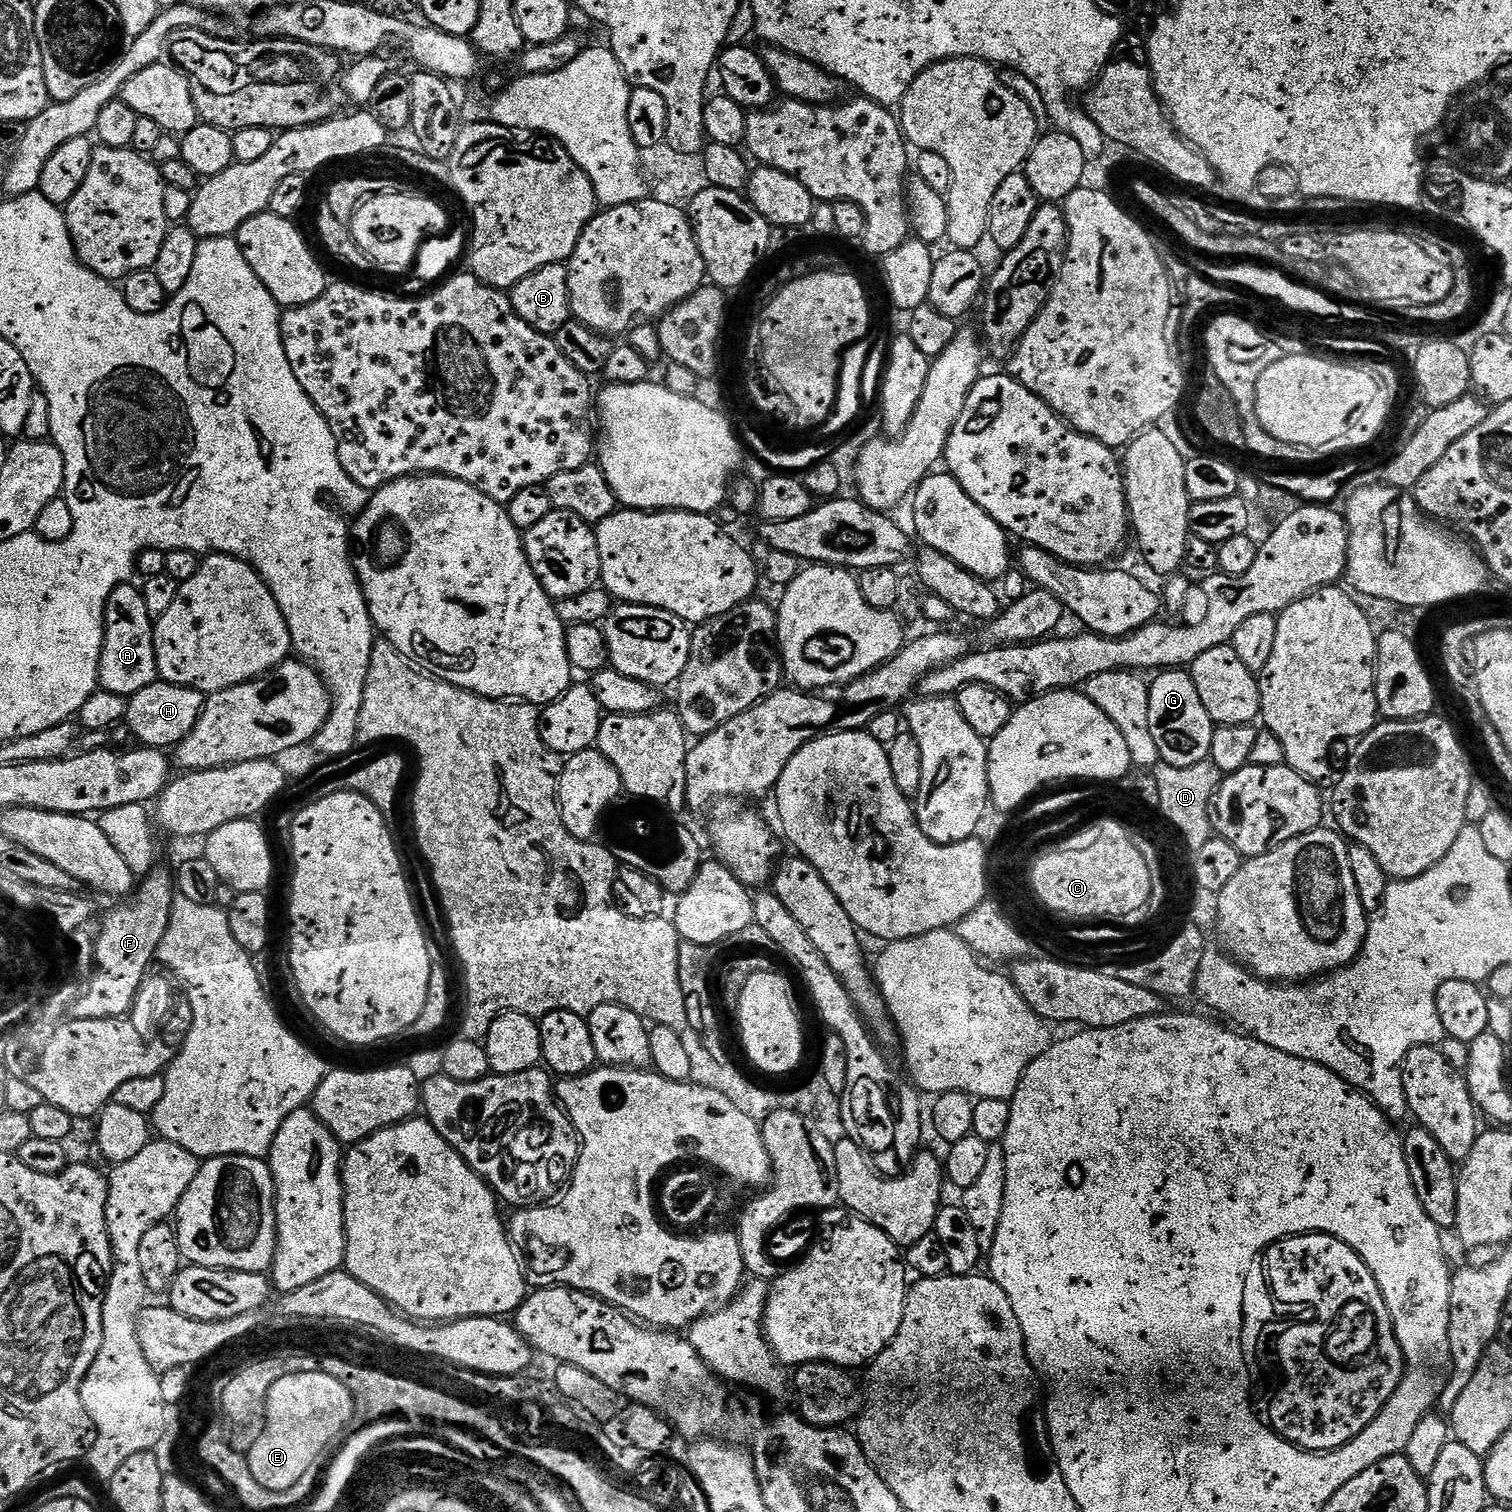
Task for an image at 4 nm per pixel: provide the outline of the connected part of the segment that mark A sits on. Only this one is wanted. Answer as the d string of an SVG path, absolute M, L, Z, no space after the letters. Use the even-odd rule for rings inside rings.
M135 583L118 586L110 594L104 611L104 641L98 666L99 687L110 694L131 698L138 690L157 683L154 654L154 622L146 610L146 598Z

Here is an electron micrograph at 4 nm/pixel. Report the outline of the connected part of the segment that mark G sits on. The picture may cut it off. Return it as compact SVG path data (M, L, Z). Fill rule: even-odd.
M1184 670L1161 671L1149 683L1148 693L1150 734L1154 734L1161 761L1170 766L1194 766L1209 759L1214 725L1210 714L1206 714L1206 706L1202 706L1202 698L1198 698L1191 675Z

